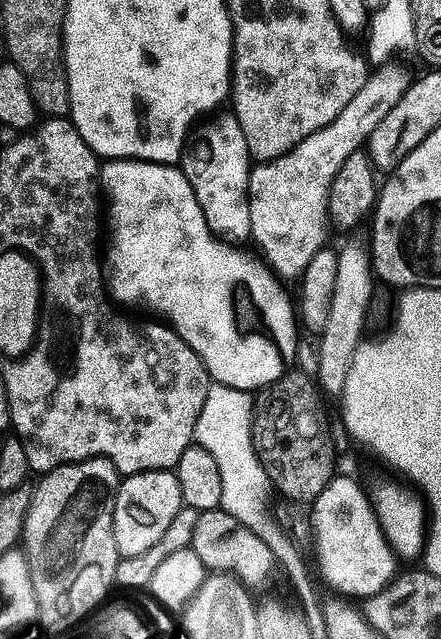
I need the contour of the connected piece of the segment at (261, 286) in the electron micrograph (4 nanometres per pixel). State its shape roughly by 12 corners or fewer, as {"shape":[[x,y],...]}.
{"shape":[[101,165],[107,288],[256,393],[299,312],[182,169]]}

